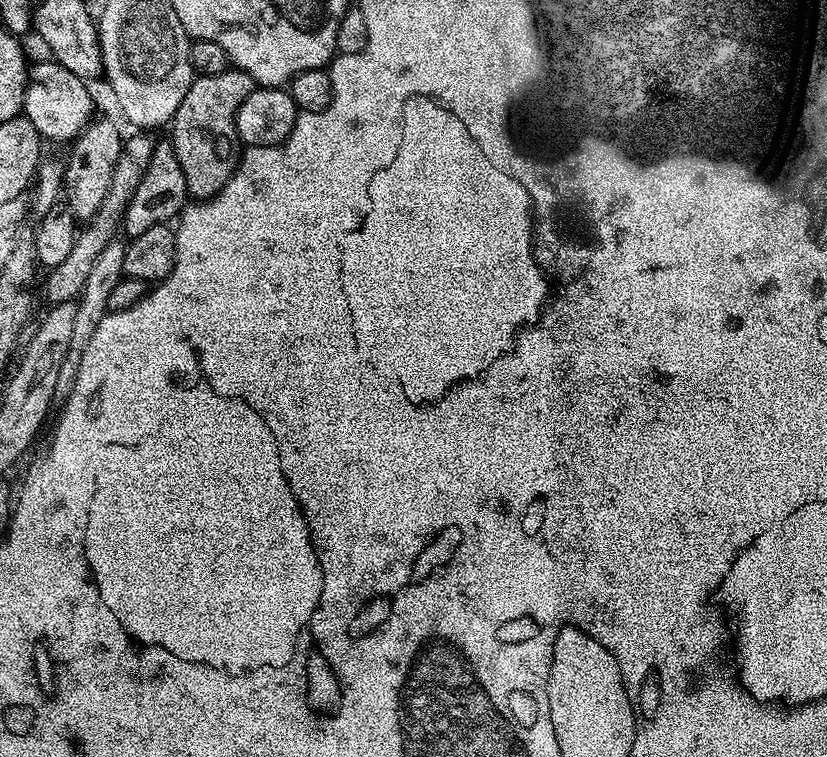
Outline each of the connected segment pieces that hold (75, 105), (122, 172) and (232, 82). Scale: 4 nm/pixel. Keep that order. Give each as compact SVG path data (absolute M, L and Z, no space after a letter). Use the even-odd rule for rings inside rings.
M45 58L41 64L33 63L28 73L28 89L24 95L23 116L32 123L38 130L38 134L45 140L65 140L71 142L84 131L84 128L93 119L92 96L88 93L89 85L83 80L79 80L66 66L57 64L51 58Z
M144 130L137 131L136 136L132 136L123 141L120 153L118 154L118 166L114 166L114 178L110 182L110 190L106 190L106 198L102 198L102 206L98 206L98 214L94 214L79 229L74 246L70 250L69 256L63 262L58 262L47 273L48 277L43 277L42 292L48 299L49 305L61 304L67 300L75 301L86 286L86 277L90 275L90 270L102 255L102 250L110 246L110 242L117 239L122 232L122 221L124 212L128 209L128 203L134 198L134 190L138 190L138 182L142 182L142 174L146 174L146 166L150 166L150 154L154 154L157 146L155 139L151 140L149 133Z
M229 66L222 74L197 75L190 90L186 90L182 106L178 106L170 121L170 139L182 165L182 174L186 174L188 194L193 201L217 196L235 174L242 155L240 135L236 133L238 106L242 106L257 87L250 74Z

